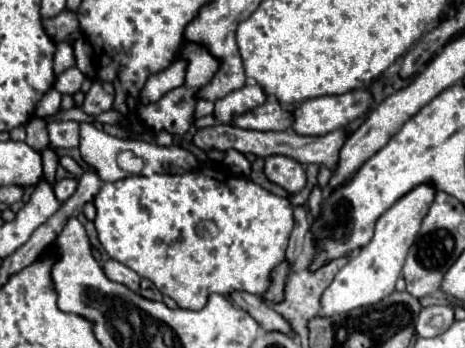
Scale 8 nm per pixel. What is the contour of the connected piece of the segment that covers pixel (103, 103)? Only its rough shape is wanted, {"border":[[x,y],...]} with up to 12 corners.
{"border":[[93,82],[83,110],[101,114],[113,106],[111,82]]}

